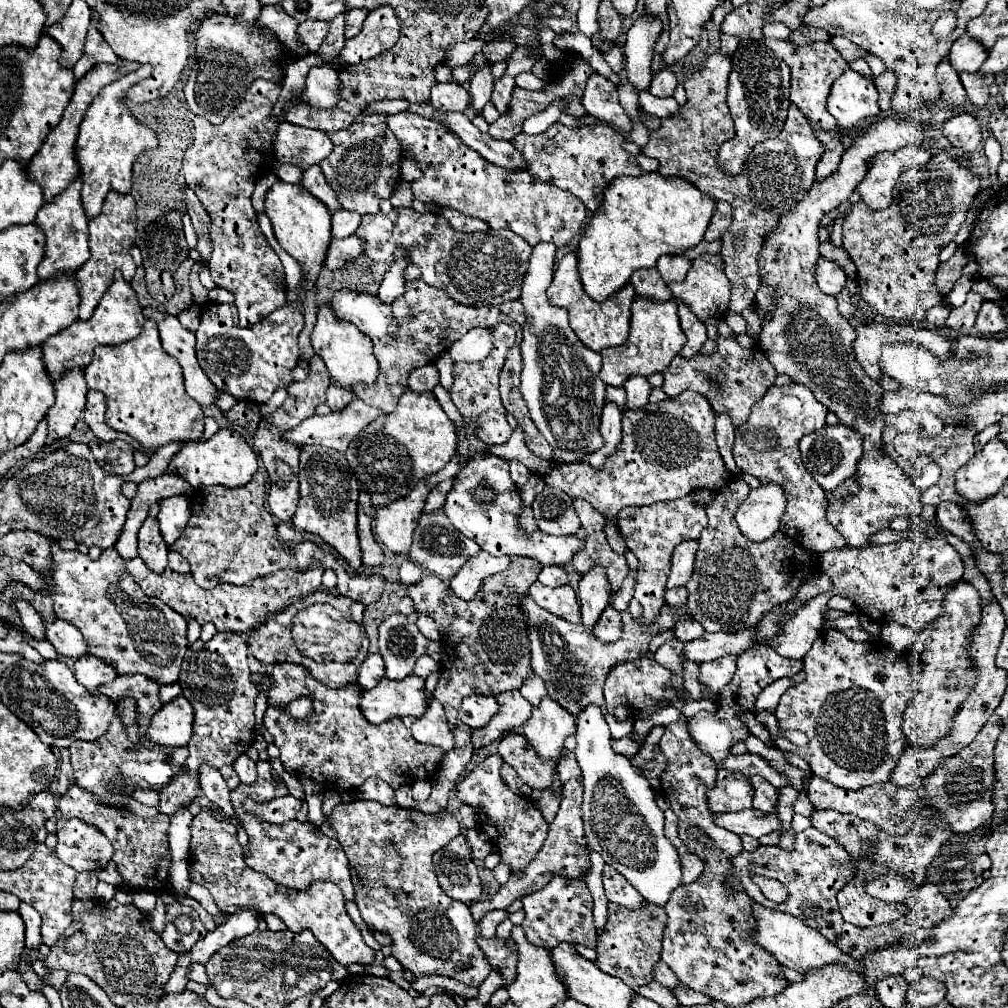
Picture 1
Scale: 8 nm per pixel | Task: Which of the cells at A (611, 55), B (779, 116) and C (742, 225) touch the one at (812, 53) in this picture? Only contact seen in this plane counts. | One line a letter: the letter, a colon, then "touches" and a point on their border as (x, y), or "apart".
A: apart
B: touches (784, 62)
C: touches (803, 114)

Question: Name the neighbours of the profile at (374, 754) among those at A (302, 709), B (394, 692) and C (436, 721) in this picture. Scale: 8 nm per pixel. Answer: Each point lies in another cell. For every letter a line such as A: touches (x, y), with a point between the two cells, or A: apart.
A: touches (297, 699)
B: touches (369, 720)
C: touches (425, 743)

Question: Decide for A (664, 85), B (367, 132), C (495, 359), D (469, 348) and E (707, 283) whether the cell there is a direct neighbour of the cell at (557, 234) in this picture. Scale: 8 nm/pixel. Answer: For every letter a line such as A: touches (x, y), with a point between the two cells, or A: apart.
A: apart
B: touches (393, 132)
C: apart
D: apart
E: apart

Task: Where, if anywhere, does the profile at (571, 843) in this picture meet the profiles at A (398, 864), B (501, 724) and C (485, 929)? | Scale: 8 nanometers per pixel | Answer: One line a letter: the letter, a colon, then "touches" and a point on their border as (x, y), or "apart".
A: touches (471, 915)
B: apart
C: touches (489, 912)

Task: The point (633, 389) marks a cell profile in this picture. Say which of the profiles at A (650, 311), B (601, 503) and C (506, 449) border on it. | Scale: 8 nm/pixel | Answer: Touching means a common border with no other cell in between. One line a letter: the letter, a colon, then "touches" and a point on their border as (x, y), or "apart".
A: touches (633, 376)
B: touches (638, 408)
C: apart

